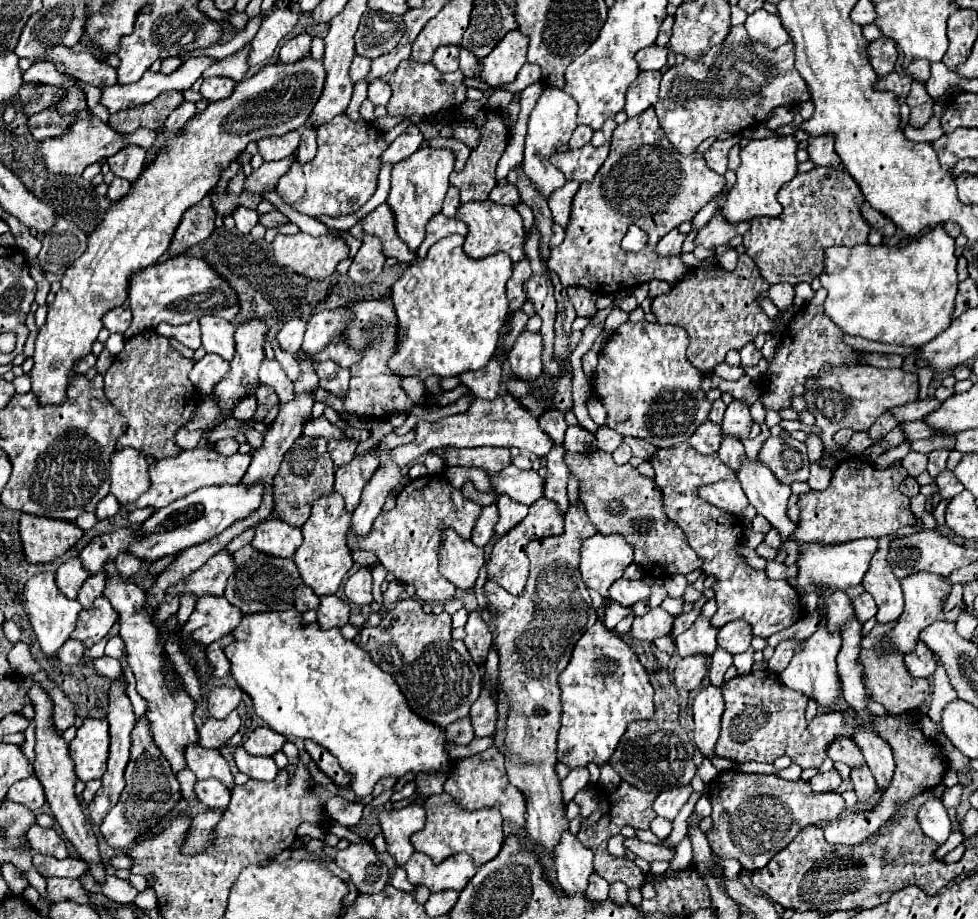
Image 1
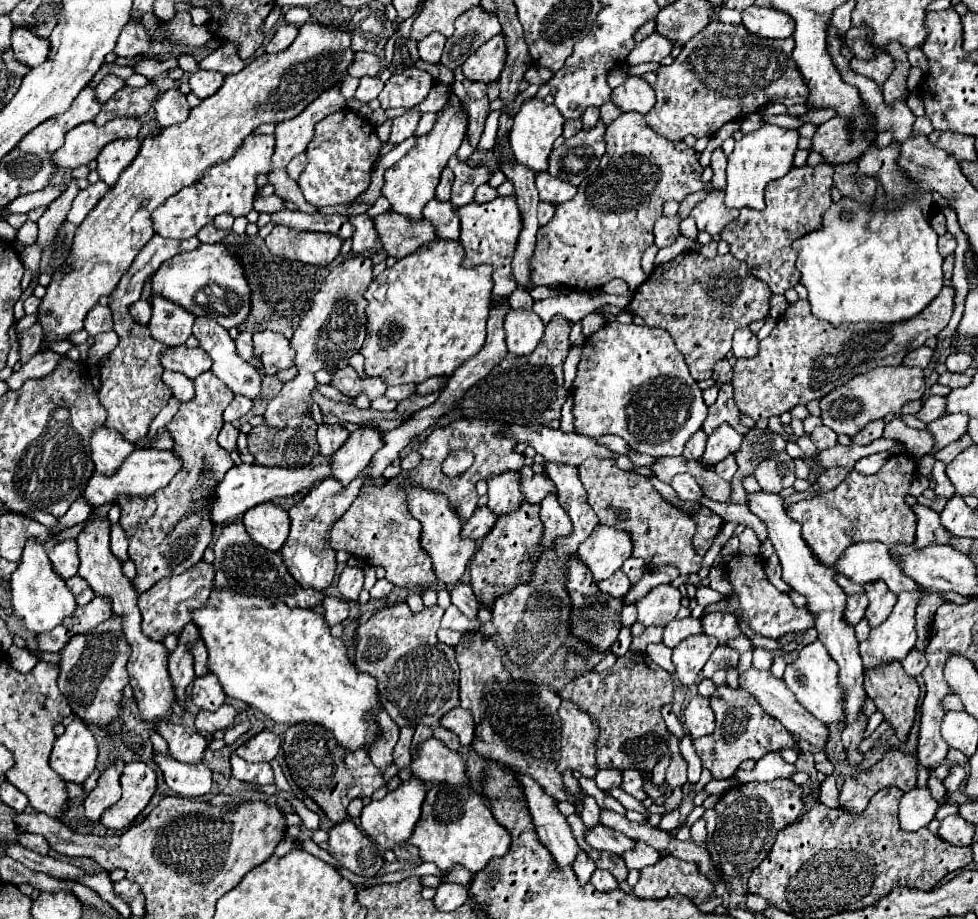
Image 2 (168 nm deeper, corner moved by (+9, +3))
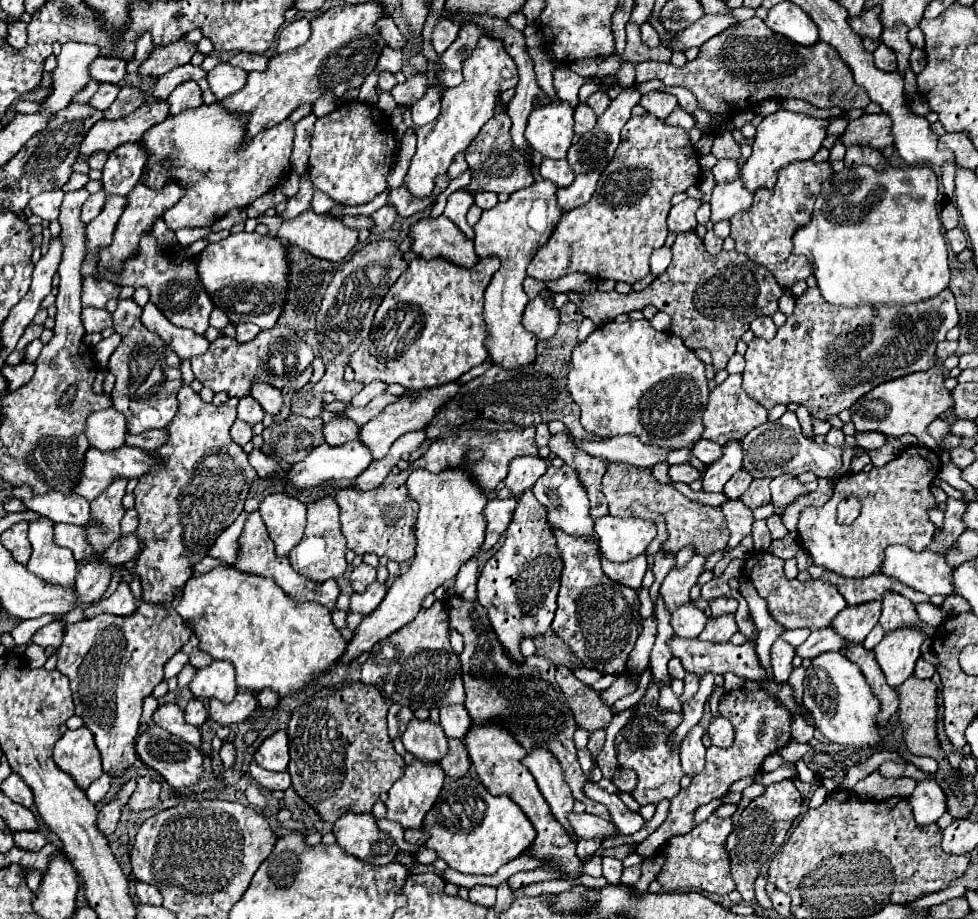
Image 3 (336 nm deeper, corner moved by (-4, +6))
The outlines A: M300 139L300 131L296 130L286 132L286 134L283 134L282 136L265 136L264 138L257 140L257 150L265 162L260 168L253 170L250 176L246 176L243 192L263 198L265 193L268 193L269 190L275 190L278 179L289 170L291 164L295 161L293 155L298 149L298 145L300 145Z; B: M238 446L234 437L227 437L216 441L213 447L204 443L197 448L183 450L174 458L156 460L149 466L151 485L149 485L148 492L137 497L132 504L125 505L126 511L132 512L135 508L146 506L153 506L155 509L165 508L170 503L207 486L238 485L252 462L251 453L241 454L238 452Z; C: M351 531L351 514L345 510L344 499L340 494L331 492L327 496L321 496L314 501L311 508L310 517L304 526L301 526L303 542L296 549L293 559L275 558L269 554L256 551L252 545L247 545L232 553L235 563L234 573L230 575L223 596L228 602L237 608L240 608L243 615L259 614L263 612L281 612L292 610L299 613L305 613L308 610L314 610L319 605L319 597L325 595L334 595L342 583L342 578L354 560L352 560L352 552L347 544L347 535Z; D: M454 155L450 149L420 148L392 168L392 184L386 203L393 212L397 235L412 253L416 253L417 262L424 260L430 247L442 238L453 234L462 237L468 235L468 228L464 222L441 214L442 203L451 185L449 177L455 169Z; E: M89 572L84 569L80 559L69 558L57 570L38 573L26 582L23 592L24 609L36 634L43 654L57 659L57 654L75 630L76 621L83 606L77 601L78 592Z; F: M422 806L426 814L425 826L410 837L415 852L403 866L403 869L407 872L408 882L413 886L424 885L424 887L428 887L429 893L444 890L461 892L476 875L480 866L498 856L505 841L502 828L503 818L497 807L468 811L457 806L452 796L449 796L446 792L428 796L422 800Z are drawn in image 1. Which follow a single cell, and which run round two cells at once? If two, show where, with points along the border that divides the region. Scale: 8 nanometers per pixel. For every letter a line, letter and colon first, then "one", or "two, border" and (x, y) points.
A: two, border (292, 155), (287, 155), (282, 159), (265, 161)
B: two, border (213, 446), (222, 455), (230, 455), (237, 452)
C: two, border (293, 559), (301, 579), (318, 597)
D: two, border (440, 213), (437, 213), (425, 226), (423, 239), (416, 252)
E: two, border (54, 572), (55, 585), (69, 599), (76, 599)
F: two, border (415, 851), (425, 853), (435, 862), (463, 851), (471, 857), (478, 867)

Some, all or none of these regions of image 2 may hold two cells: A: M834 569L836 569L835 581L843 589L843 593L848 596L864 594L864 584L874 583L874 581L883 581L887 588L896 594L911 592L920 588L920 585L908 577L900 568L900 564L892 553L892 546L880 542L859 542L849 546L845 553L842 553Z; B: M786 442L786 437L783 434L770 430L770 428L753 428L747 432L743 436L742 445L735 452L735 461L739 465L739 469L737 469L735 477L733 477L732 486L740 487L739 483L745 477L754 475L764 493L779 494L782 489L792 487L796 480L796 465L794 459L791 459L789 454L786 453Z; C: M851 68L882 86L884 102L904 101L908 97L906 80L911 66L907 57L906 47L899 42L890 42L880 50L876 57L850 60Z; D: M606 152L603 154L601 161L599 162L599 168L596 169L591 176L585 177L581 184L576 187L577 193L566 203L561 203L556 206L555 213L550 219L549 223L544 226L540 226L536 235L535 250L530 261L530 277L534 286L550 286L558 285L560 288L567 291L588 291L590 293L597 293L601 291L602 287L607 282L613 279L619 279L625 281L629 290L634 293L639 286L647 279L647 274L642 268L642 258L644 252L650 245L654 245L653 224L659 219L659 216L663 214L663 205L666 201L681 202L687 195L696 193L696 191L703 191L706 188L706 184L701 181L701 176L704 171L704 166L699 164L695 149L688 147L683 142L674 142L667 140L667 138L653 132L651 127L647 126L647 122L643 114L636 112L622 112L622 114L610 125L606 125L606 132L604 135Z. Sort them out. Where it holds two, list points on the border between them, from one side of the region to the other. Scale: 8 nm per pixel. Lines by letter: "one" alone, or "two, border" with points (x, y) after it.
A: two, border (836, 572), (838, 571), (863, 585)
B: two, border (785, 452), (781, 451), (774, 457), (764, 458), (755, 467), (754, 474)
C: two, border (880, 50), (886, 52), (893, 61), (890, 75), (881, 85)
D: one

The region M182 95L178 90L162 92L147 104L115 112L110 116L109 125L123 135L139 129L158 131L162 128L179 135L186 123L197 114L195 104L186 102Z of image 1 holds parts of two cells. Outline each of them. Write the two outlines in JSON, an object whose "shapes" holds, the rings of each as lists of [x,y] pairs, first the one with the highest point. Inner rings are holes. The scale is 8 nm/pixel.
{"shapes":[[[[162,92],[147,104],[119,110],[110,116],[109,125],[115,132],[126,135],[139,129],[158,131],[164,127],[166,118],[185,101],[182,92]]],[[[184,101],[178,108],[170,113],[166,118],[163,129],[171,132],[174,135],[179,135],[182,129],[185,128],[186,123],[192,119],[196,113],[196,106],[193,102]]]]}

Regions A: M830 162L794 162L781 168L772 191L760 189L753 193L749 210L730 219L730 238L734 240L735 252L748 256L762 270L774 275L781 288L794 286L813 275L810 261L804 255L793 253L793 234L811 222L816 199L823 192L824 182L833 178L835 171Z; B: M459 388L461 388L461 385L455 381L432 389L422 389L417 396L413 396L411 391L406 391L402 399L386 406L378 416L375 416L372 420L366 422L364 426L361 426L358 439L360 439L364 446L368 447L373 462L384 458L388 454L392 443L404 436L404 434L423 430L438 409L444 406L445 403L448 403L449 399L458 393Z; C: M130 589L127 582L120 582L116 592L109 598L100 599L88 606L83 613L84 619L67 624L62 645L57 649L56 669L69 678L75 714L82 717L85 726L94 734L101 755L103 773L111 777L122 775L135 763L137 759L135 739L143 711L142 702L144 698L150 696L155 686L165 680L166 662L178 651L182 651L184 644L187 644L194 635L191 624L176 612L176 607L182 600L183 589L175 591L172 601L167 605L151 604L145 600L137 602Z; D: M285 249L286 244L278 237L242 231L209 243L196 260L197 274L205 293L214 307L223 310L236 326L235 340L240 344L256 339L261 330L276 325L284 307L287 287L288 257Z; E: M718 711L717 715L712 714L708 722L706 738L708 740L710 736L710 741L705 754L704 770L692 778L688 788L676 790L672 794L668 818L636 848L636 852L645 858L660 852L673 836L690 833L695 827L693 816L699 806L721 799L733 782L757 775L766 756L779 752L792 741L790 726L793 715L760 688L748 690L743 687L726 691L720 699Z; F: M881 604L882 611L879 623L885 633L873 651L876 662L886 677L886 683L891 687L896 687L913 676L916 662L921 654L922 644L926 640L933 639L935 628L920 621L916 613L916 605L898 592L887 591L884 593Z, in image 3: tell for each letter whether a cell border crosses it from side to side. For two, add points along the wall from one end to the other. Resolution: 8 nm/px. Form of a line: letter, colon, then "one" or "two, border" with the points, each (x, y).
A: one
B: one
C: two, border (138, 602), (137, 608), (129, 614), (100, 613), (84, 619)
D: two, border (235, 325), (237, 323), (250, 322), (255, 323), (261, 329)
E: two, border (718, 714), (721, 714), (731, 723), (734, 733), (733, 739), (725, 747), (709, 744)
F: two, border (885, 632), (902, 625), (912, 625), (919, 627), (925, 633), (932, 636)

